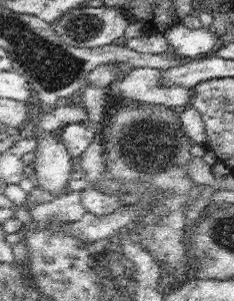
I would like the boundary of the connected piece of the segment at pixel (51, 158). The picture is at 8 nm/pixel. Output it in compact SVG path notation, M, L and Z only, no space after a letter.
M49 131L43 135L36 135L38 147L36 159L33 163L35 171L34 177L37 178L38 187L54 193L54 195L65 195L68 193L67 185L73 170L72 156L59 140L59 132Z

